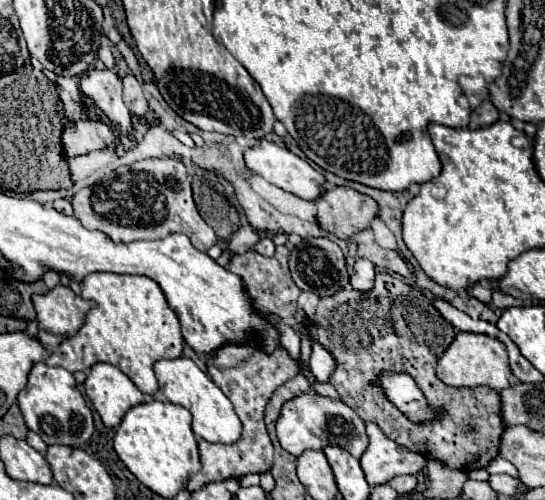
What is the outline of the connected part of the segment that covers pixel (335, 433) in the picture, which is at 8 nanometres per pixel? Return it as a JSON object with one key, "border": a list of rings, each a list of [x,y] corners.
{"border":[[[315,392],[299,394],[283,406],[277,420],[277,438],[283,450],[293,456],[299,456],[305,450],[321,450],[325,444],[333,444],[345,448],[355,458],[361,458],[369,446],[369,440],[363,432],[363,420],[343,402],[331,402],[329,398],[323,398]]]}

